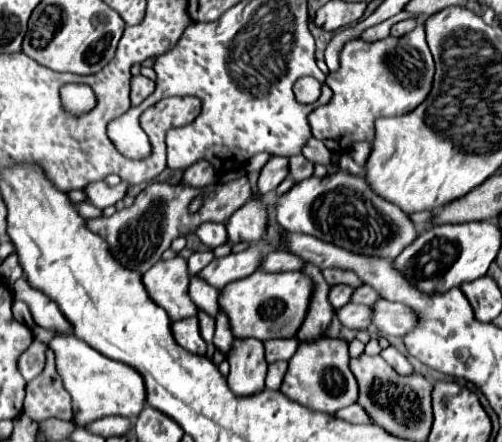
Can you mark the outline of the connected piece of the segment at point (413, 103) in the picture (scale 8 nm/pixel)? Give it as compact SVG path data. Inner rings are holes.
M418 22L418 26L408 32L406 36L394 38L382 38L376 42L362 42L362 40L350 40L344 44L340 52L340 68L336 72L330 72L326 82L332 88L332 98L328 104L320 106L320 110L312 110L308 114L308 124L312 128L312 136L322 140L330 150L348 150L354 142L366 140L372 142L374 134L374 120L380 116L400 116L414 110L424 98L428 96L432 88L434 78L434 60L428 50L426 38L424 38L424 22Z

